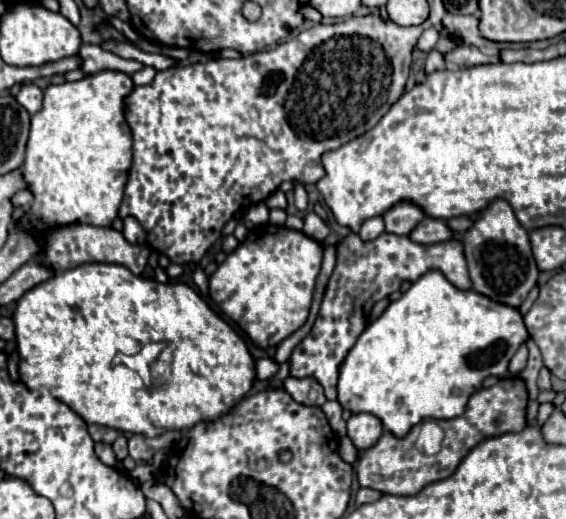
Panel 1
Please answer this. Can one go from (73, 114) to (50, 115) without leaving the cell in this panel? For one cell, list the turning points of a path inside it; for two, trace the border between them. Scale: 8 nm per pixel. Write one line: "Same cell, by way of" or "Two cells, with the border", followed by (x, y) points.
Same cell, by way of (61, 114)

